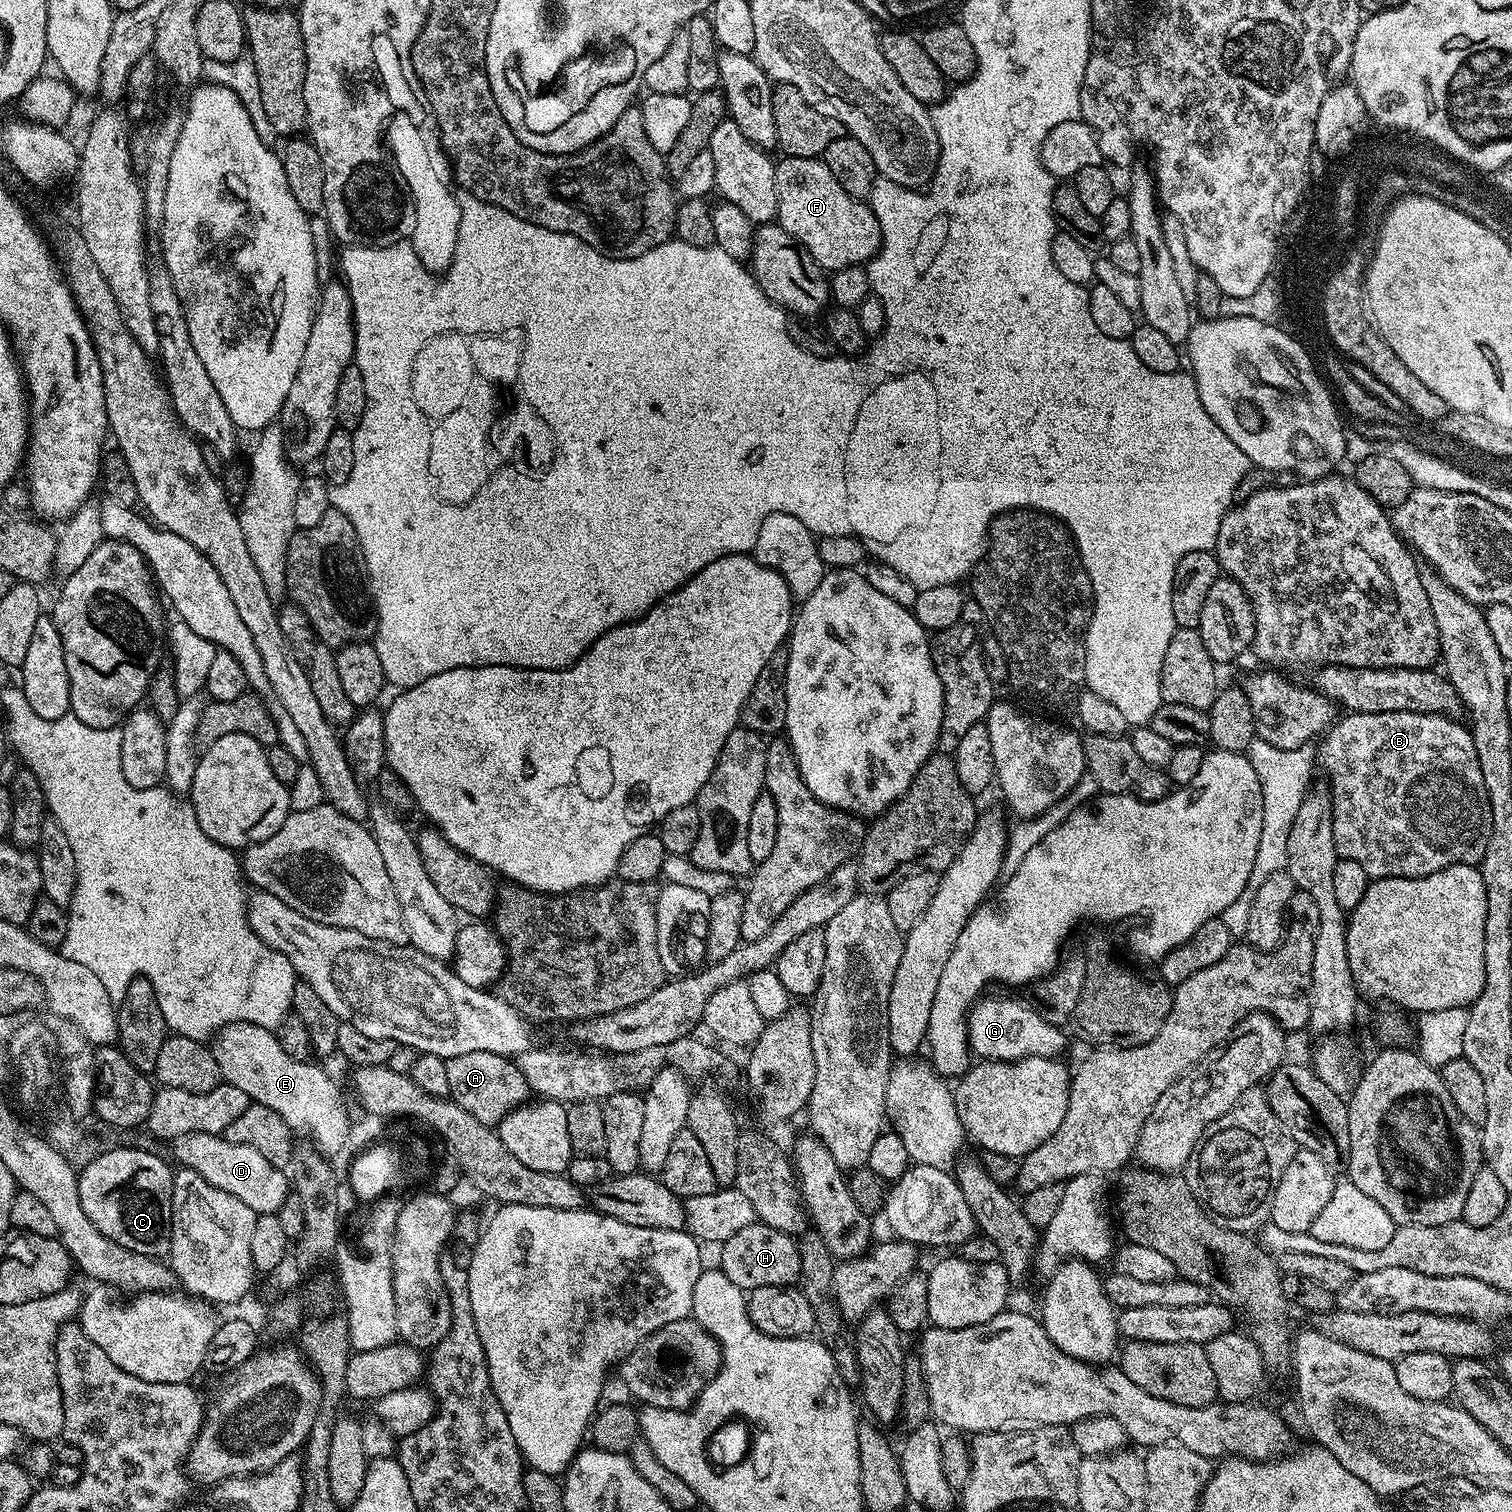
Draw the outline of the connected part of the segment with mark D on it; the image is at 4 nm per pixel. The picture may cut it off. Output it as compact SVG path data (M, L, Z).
M192 1132L175 1141L177 1165L194 1170L206 1178L218 1190L242 1198L250 1210L257 1214L275 1214L280 1211L282 1202L290 1194L290 1176L283 1168L276 1168L254 1146L225 1140L223 1135L211 1136L205 1132Z

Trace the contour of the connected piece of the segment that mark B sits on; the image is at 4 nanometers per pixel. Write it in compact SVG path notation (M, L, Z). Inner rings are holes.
M1354 712L1341 715L1319 744L1318 764L1328 775L1339 859L1362 862L1370 878L1418 878L1446 866L1480 864L1489 836L1488 796L1472 736L1460 720L1413 712Z

